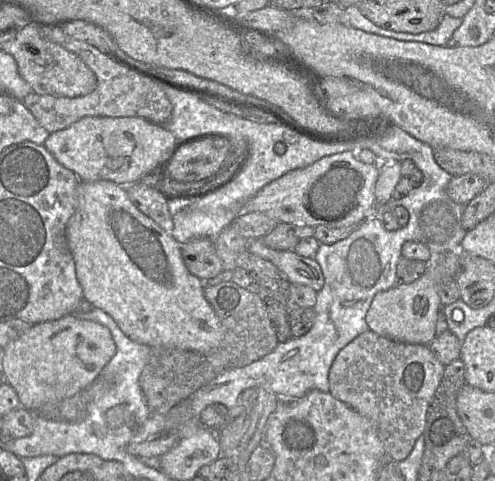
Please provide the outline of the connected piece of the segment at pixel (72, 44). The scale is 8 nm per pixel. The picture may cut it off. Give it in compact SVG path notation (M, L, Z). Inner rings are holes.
M45 28L42 34L47 40L78 56L94 72L97 79L95 90L85 96L69 98L33 92L21 100L37 122L49 133L65 129L87 116L137 117L158 125L168 122L172 114L172 104L164 93L162 85L119 65L108 54L85 41L70 36L64 29Z

